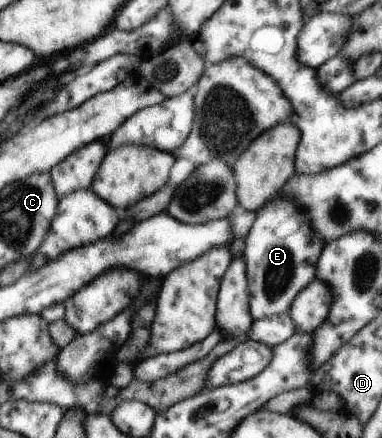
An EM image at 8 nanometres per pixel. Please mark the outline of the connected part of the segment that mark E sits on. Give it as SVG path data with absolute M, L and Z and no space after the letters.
M278 194L256 212L257 218L245 239L242 252L248 282L249 311L253 320L287 313L293 300L316 275L323 242L314 232L313 221L291 194Z

